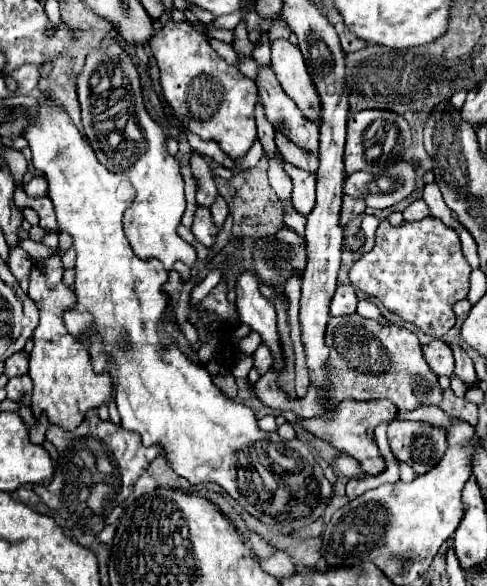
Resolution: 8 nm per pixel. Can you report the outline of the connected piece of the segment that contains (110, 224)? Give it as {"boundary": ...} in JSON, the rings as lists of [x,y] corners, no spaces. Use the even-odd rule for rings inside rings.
{"boundary":[[[40,100],[36,124],[30,124],[22,136],[28,140],[28,146],[32,150],[34,168],[40,170],[48,180],[48,196],[54,202],[58,228],[60,232],[68,232],[74,240],[72,246],[76,250],[76,282],[72,288],[76,294],[76,304],[74,308],[68,308],[64,312],[64,324],[74,336],[80,336],[80,332],[88,330],[88,326],[92,324],[96,332],[92,334],[92,344],[96,344],[96,350],[100,350],[102,354],[108,354],[110,364],[104,368],[108,370],[116,386],[116,402],[122,418],[122,428],[138,432],[144,446],[152,446],[156,442],[162,444],[164,454],[178,476],[186,478],[192,484],[216,482],[234,500],[238,500],[244,510],[248,510],[264,524],[282,524],[290,526],[292,530],[300,530],[318,520],[328,506],[332,486],[326,480],[316,458],[308,452],[306,444],[302,440],[288,442],[282,440],[276,432],[260,430],[254,412],[244,404],[238,404],[220,394],[204,366],[192,362],[178,348],[176,342],[170,342],[168,346],[160,342],[162,338],[156,324],[164,322],[166,294],[162,290],[162,284],[166,282],[168,274],[160,266],[160,262],[144,262],[136,258],[136,254],[132,254],[132,248],[128,246],[122,228],[122,214],[134,198],[134,190],[128,178],[124,174],[108,172],[98,162],[94,150],[82,138],[72,120],[62,112],[62,108],[48,106],[44,100]],[[254,466],[266,466],[272,478],[264,482],[258,474],[254,474]],[[282,486],[290,490],[290,496],[280,496]]]}

